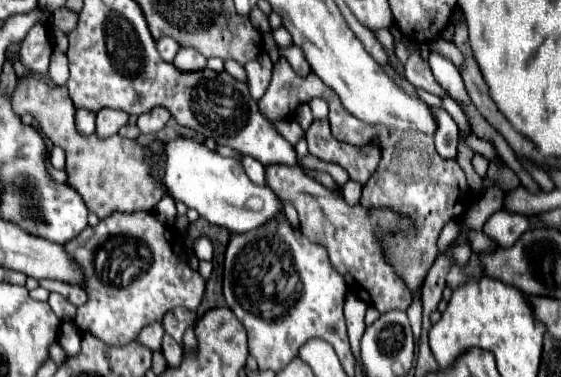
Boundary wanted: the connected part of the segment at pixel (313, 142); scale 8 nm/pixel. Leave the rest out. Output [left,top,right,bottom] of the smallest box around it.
[306,120,382,184]

